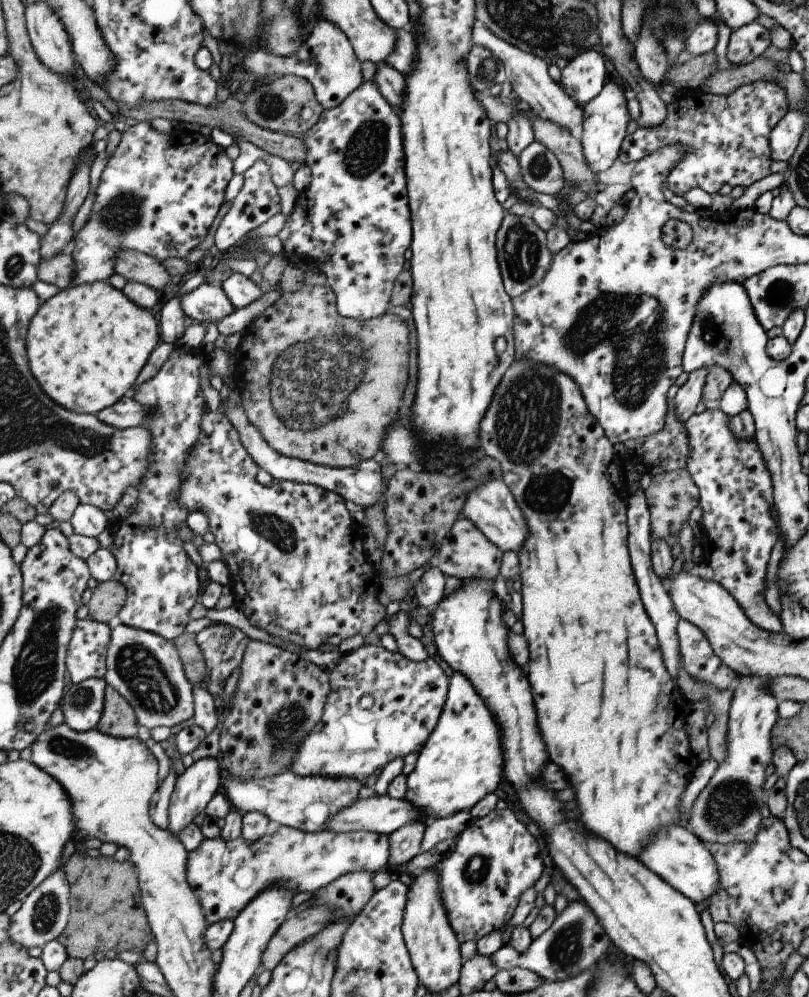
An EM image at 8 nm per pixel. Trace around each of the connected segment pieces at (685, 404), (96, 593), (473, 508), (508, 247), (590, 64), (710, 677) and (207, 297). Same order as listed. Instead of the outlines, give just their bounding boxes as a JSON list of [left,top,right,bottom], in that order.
[[673,367,709,425],[89,580,127,623],[462,478,529,553],[496,210,553,299],[561,49,608,106],[676,618,738,690],[179,282,236,326]]

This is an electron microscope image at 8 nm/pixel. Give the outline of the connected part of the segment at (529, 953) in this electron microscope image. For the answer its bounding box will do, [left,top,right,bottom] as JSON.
[489,902,610,981]

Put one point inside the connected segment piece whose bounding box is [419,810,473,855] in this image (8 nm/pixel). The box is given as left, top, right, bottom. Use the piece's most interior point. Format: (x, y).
(449, 827)

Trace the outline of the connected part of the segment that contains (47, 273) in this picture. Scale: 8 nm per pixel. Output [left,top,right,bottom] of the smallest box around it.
[37,251,74,290]

